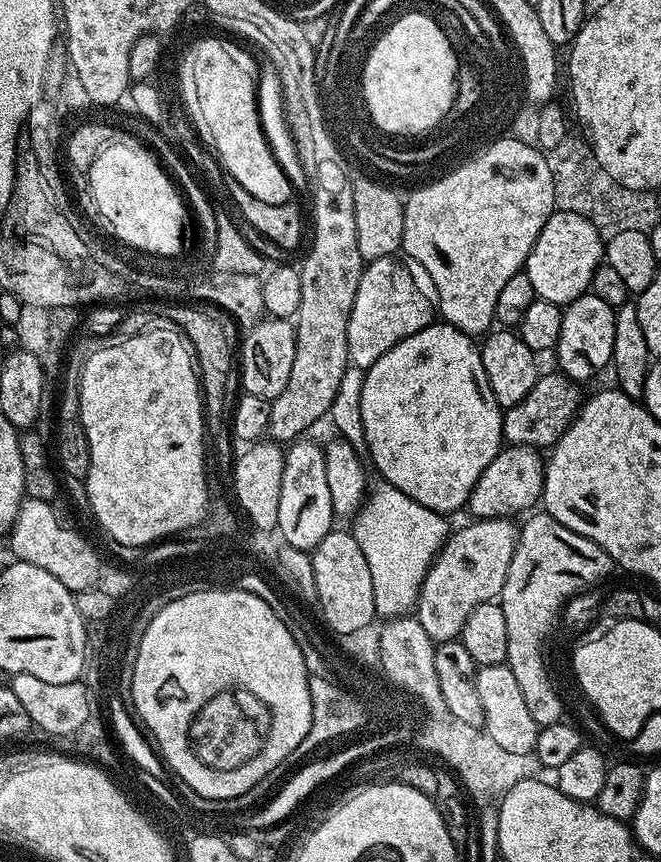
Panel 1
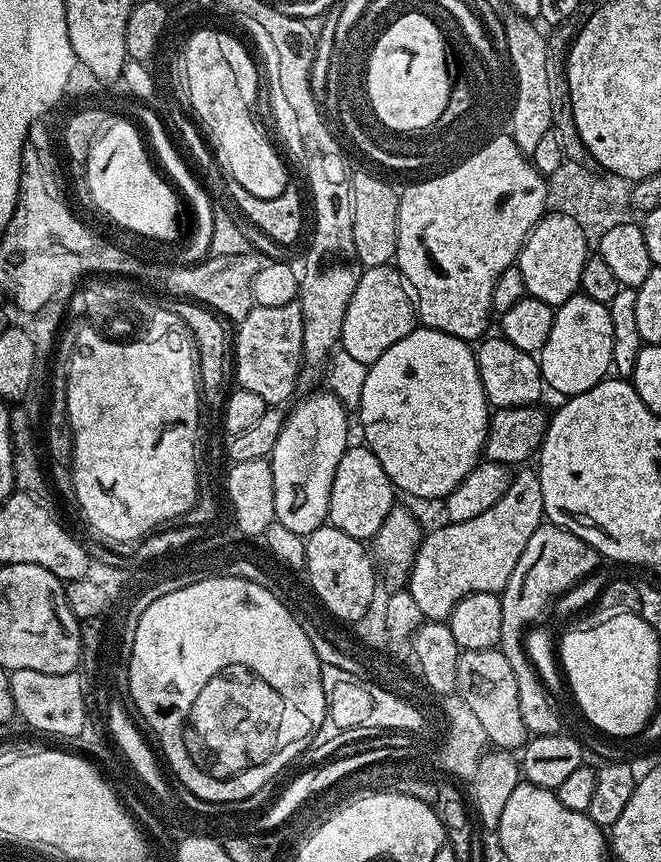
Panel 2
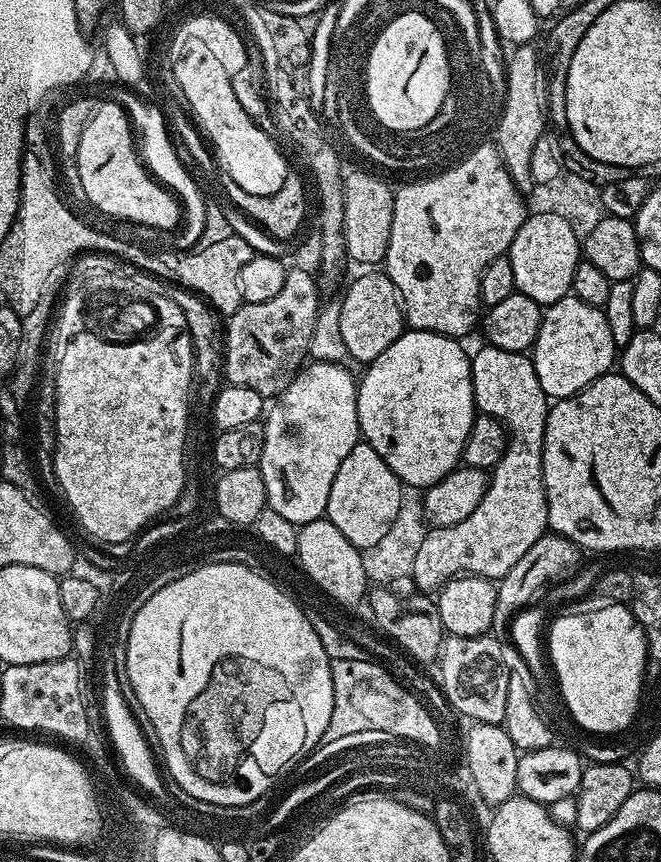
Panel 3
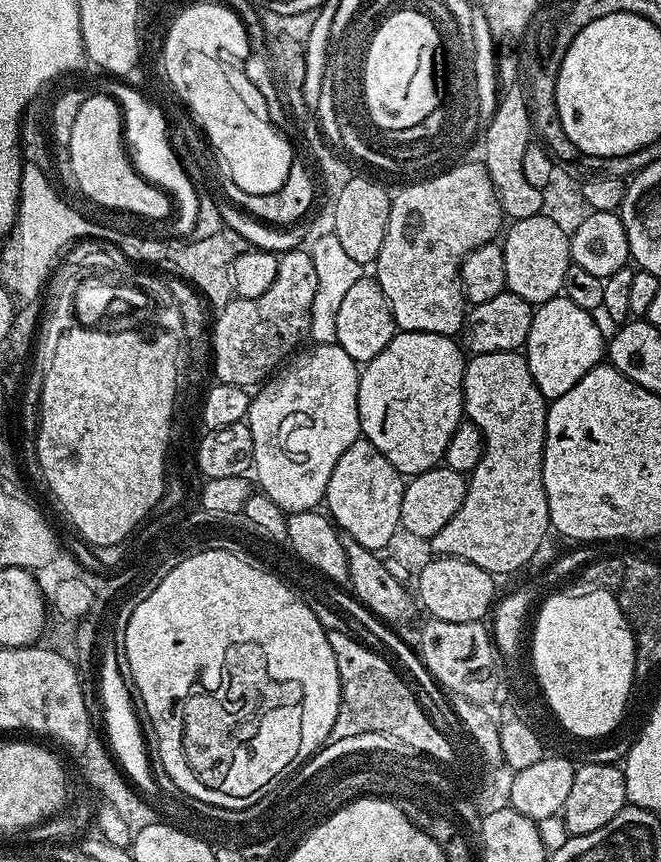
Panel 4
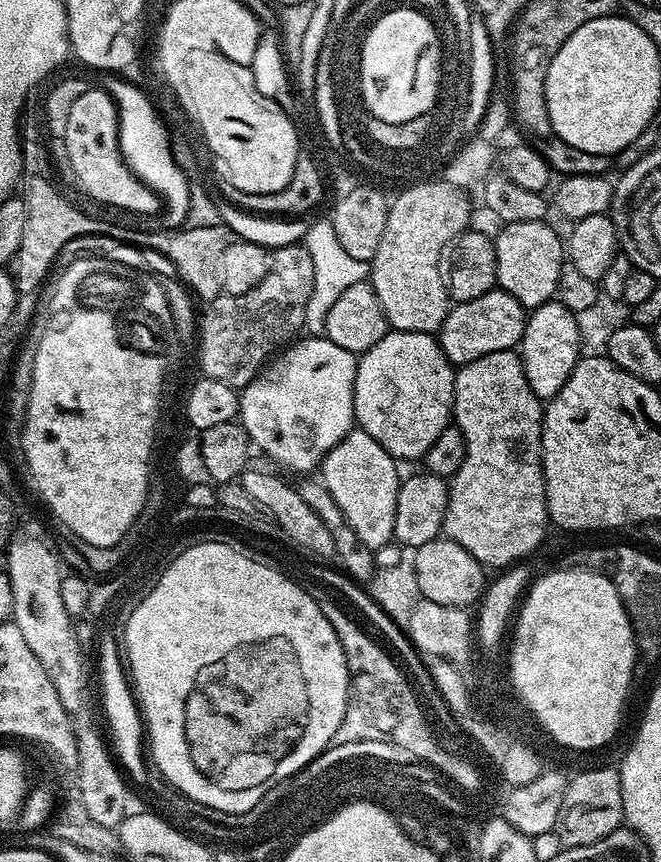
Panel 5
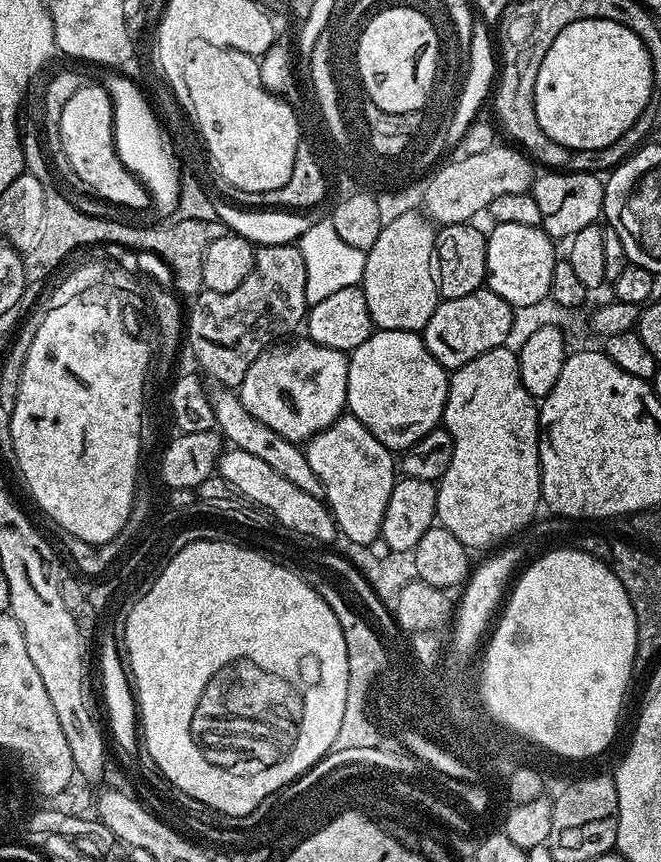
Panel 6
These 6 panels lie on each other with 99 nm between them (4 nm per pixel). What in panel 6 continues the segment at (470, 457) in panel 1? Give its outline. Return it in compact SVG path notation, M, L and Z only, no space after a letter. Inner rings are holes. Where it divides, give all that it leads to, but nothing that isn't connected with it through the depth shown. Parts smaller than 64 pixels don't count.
M376 330L362 346L352 349L348 356L348 400L347 411L378 438L386 447L403 450L414 446L430 430L434 430L444 419L444 407L448 397L449 373L426 350L423 335L402 330Z

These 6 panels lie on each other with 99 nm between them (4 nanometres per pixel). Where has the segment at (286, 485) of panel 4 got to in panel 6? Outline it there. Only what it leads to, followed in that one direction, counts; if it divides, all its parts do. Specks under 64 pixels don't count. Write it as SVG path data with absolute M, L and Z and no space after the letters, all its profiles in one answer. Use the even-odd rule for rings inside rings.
M307 338L301 340L273 345L260 354L238 389L240 401L252 417L297 444L338 420L348 400L347 353L322 347Z

